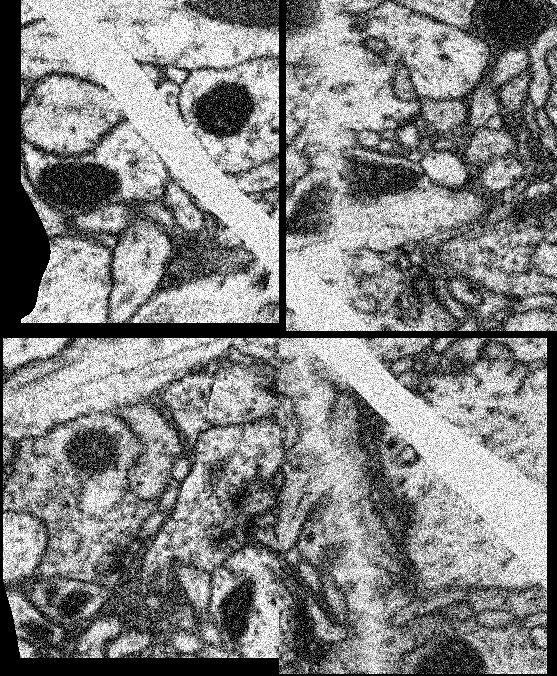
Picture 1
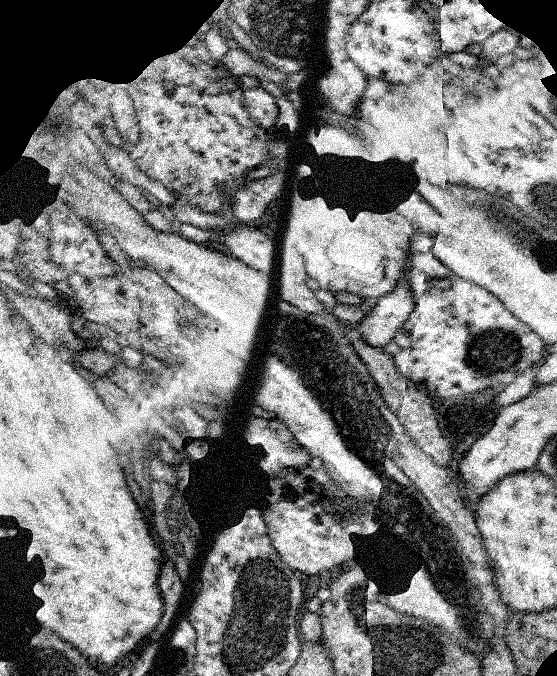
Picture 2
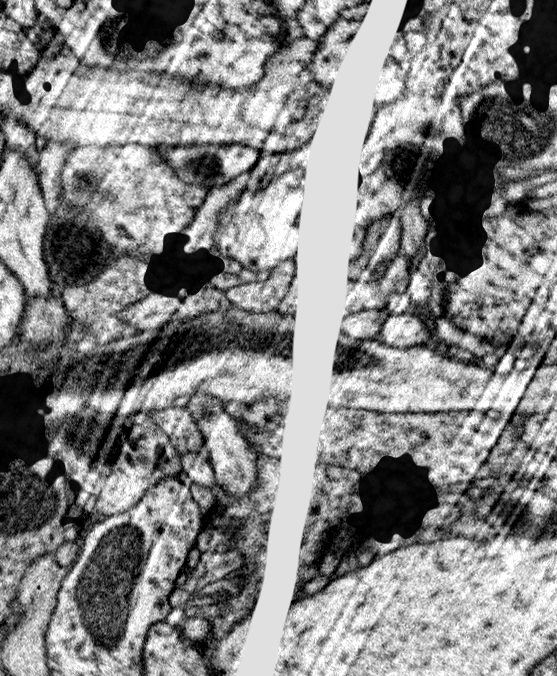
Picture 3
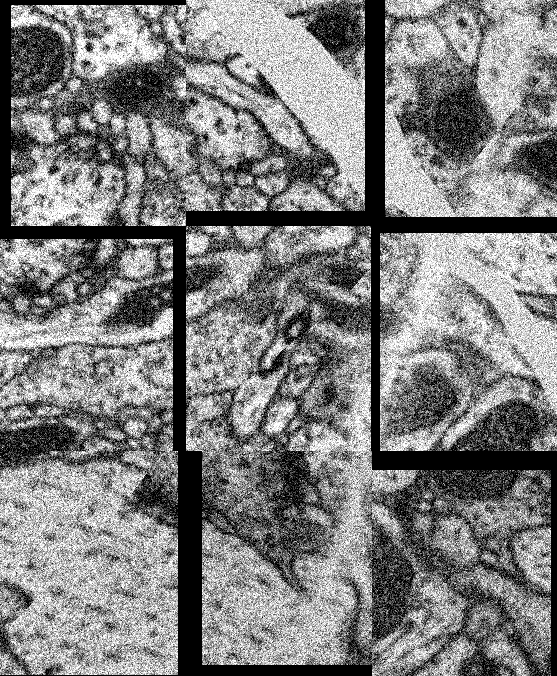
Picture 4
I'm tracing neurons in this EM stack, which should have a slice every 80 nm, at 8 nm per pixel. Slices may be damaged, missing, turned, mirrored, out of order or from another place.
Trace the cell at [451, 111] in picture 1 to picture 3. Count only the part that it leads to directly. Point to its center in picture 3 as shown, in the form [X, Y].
[383, 240]

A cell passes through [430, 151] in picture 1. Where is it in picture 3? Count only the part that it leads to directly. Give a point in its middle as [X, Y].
[389, 293]

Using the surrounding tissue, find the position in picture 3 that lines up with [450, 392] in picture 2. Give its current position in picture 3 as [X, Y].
[105, 247]

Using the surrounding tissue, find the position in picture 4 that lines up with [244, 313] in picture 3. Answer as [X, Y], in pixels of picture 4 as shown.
[261, 235]

